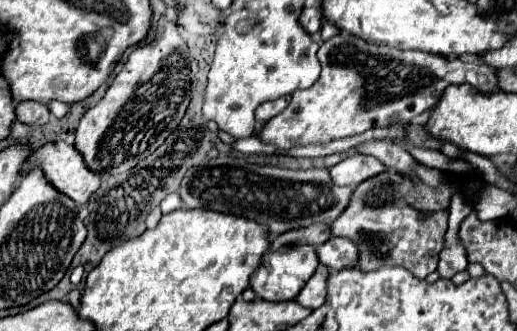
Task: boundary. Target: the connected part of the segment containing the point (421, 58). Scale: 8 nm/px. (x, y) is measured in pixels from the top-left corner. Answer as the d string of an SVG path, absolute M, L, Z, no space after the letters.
M345 31L327 39L317 57L323 67L319 81L305 91L295 91L289 107L273 117L259 133L259 141L285 151L297 145L321 145L359 135L373 127L389 127L397 121L411 121L439 103L449 85L445 77L453 69L463 69L465 83L481 93L499 91L493 67L477 67L475 63L463 63L461 59L453 61L423 51L375 47Z

